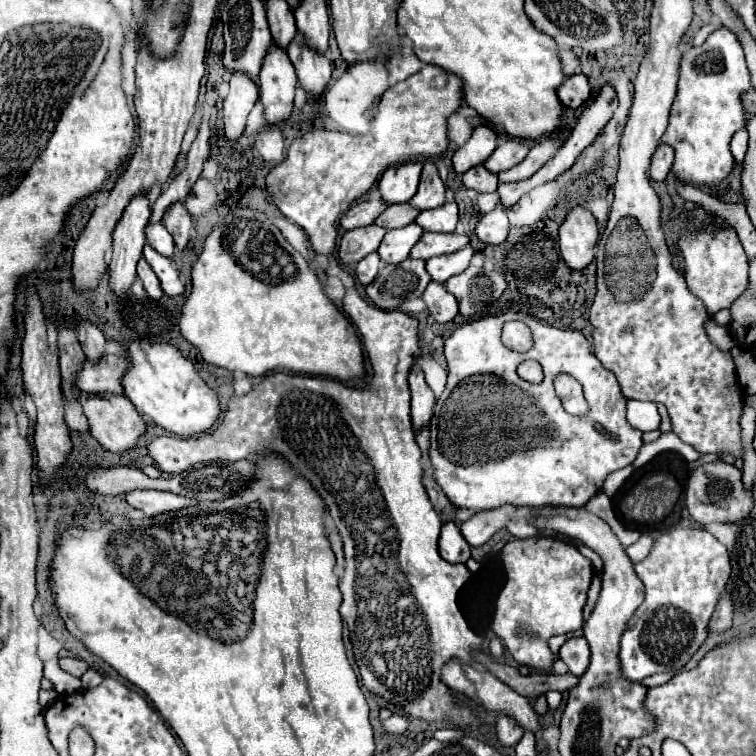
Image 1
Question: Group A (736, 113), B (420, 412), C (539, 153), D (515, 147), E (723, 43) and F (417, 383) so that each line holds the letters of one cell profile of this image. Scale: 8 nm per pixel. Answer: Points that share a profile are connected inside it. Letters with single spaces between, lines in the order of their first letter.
A E
B F
C
D

